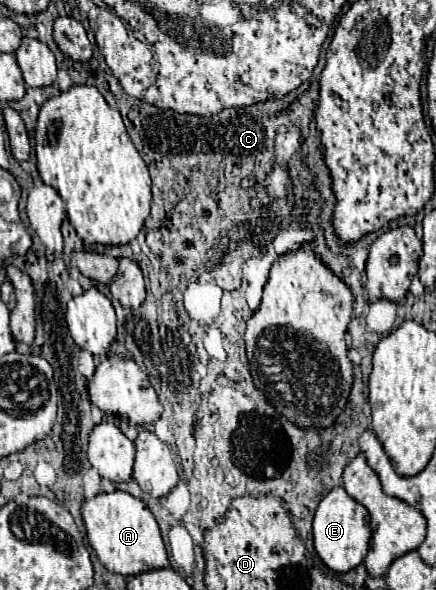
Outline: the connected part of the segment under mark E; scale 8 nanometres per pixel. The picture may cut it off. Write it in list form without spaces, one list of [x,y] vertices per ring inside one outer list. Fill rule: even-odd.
[[[332,488],[328,496],[322,498],[314,514],[314,550],[320,556],[320,560],[336,574],[350,572],[352,568],[364,562],[370,536],[372,528],[366,508],[358,504],[354,498],[350,498],[344,488]]]

